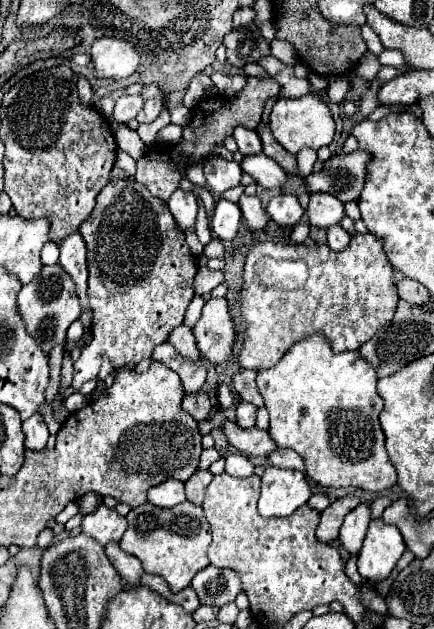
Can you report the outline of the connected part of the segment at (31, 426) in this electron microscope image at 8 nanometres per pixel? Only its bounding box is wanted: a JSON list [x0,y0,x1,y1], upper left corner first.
[22,414,50,450]

